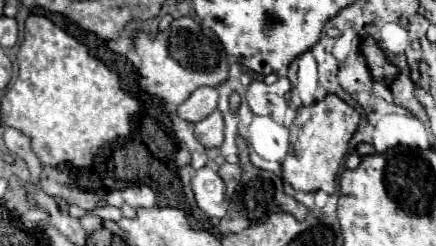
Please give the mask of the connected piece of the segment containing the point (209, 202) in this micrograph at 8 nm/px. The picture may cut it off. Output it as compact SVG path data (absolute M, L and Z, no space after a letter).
M200 167L194 171L192 177L192 191L196 195L198 207L208 217L222 219L226 215L226 201L224 201L224 181L212 167Z

